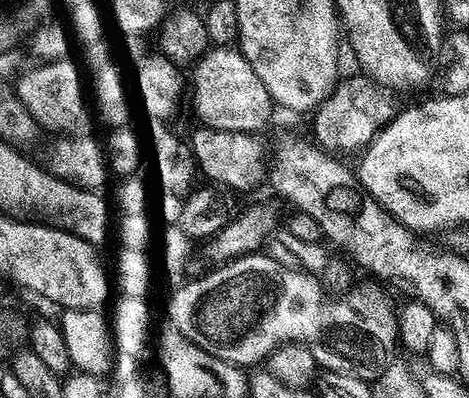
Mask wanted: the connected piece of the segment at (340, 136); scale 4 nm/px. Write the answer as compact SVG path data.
M367 76L359 77L348 79L345 77L333 90L332 95L314 111L316 117L312 122L312 130L316 133L314 141L320 149L336 156L345 156L344 154L350 153L351 150L363 151L390 118L388 102L382 95L376 94L373 98L368 98L374 89L372 79Z

